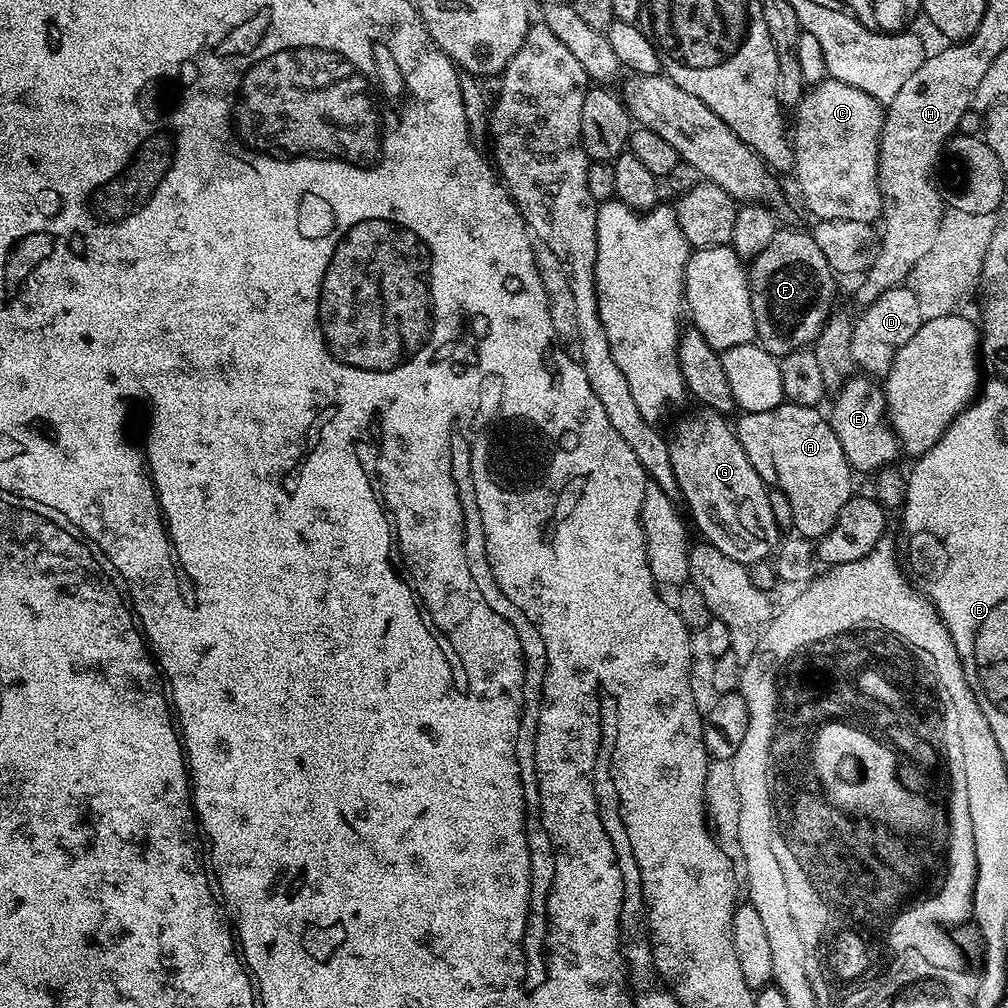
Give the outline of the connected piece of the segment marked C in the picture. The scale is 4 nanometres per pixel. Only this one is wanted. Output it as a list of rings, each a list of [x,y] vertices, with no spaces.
[[[825,78],[805,91],[794,113],[796,129],[790,132],[794,177],[815,219],[879,221],[883,206],[879,188],[880,135],[885,113],[882,104],[856,86]]]

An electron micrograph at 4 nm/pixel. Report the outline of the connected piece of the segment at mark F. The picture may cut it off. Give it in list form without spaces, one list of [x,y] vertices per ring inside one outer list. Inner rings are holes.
[[[781,227],[774,234],[774,238],[770,238],[770,243],[767,244],[766,250],[762,250],[762,254],[758,254],[750,261],[750,267],[747,269],[749,289],[752,291],[753,302],[753,314],[754,322],[756,323],[756,340],[761,348],[765,348],[766,351],[777,358],[783,358],[789,356],[791,352],[797,352],[799,348],[808,348],[816,343],[820,331],[823,330],[825,322],[828,317],[834,311],[834,305],[832,303],[836,300],[836,281],[837,277],[834,275],[831,266],[827,264],[827,260],[822,250],[818,248],[818,243],[815,242],[815,238],[811,231],[806,230],[803,232],[800,228],[784,228]]]

